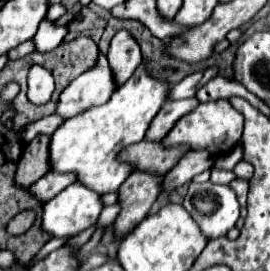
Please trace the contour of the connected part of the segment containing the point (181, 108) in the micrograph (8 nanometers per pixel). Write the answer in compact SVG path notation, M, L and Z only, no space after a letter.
M195 97L193 99L183 99L183 101L167 101L165 107L161 107L157 117L153 119L145 139L163 139L173 129L173 125L181 117L189 115L197 105L199 105L199 101Z

